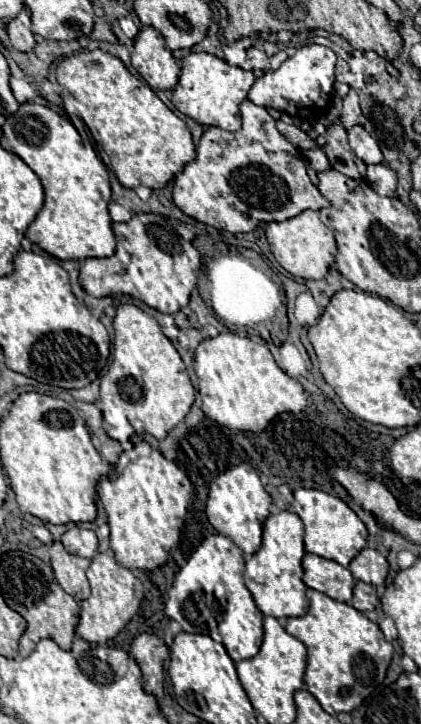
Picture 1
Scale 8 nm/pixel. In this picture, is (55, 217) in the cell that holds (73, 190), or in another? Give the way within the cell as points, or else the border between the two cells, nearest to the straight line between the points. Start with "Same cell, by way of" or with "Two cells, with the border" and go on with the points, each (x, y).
Same cell, by way of (60, 202)

